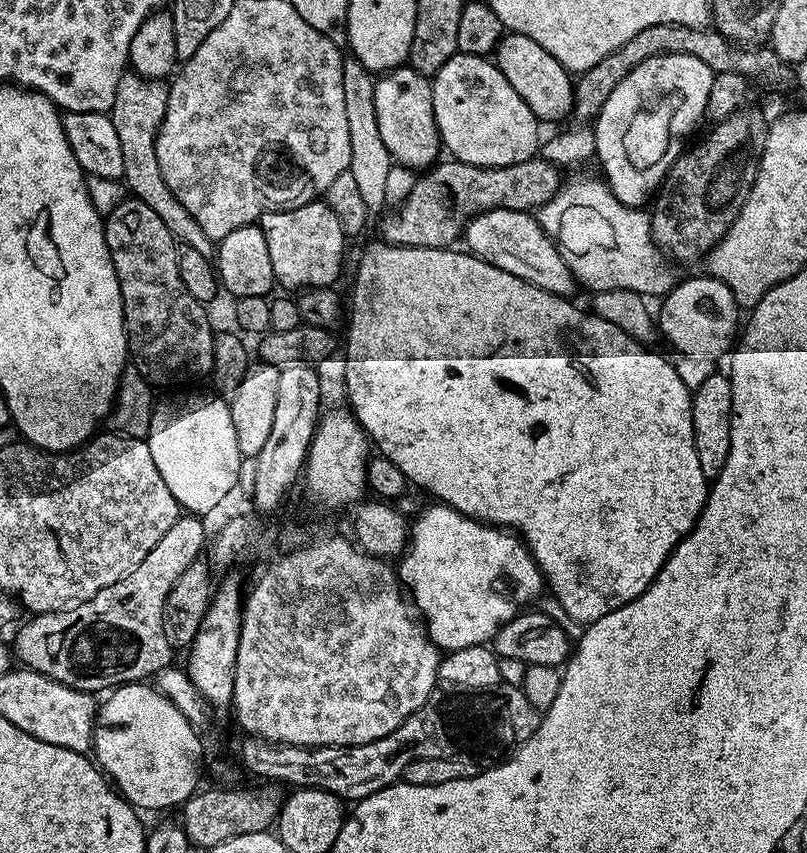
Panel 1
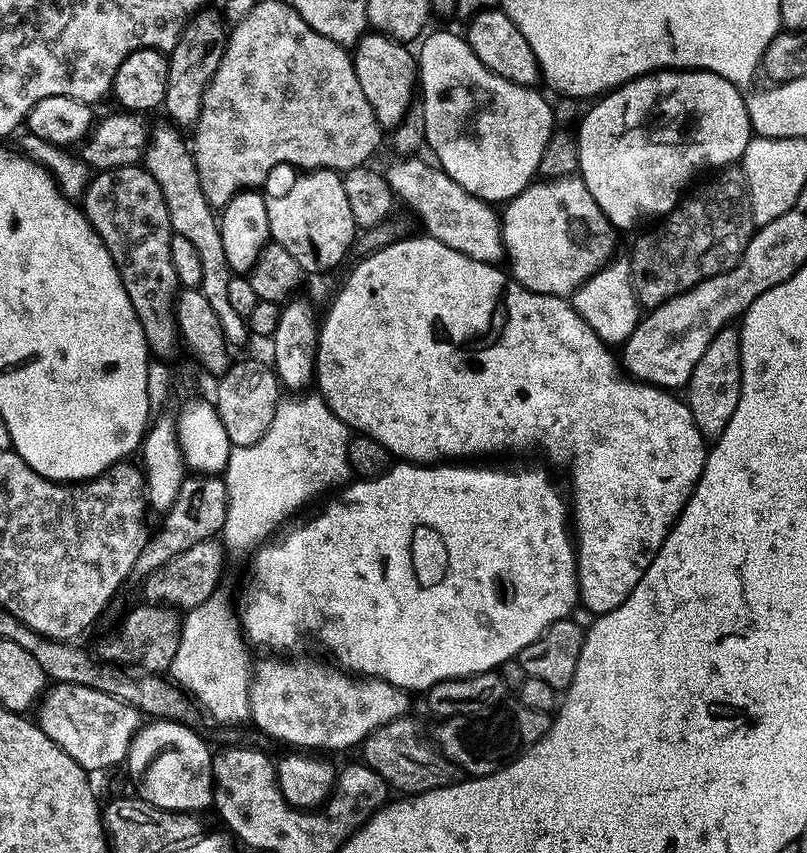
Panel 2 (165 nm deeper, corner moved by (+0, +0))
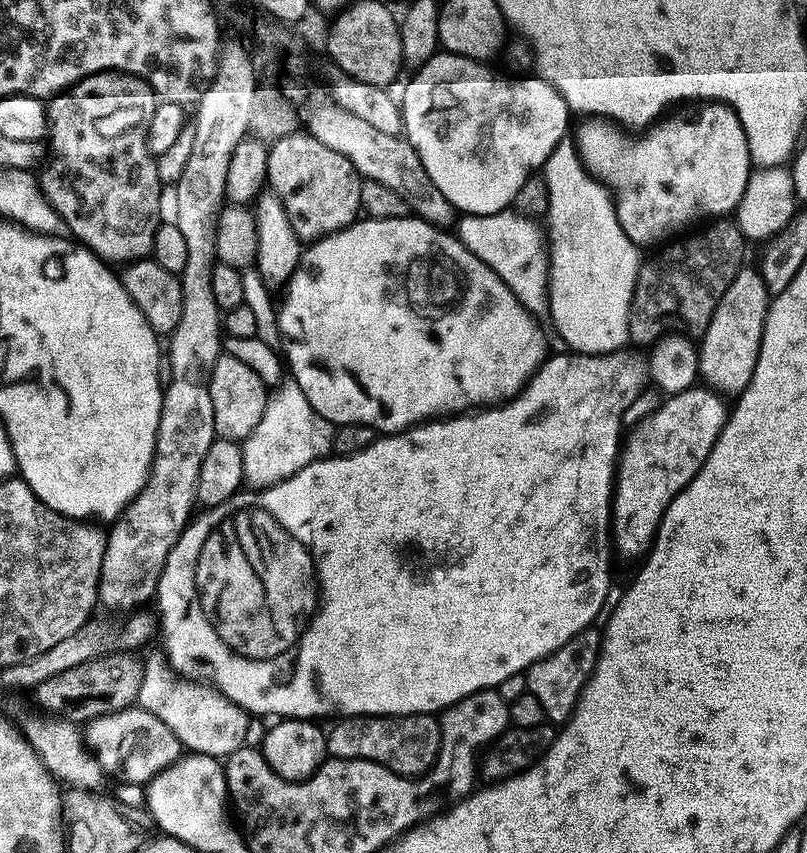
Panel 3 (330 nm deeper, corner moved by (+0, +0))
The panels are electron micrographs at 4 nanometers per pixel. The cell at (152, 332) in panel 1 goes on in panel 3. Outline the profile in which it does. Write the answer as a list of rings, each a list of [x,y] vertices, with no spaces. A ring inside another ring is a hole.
[[[111,71],[82,78],[67,92],[51,97],[46,104],[50,141],[52,140],[57,156],[52,162],[52,168],[45,167],[39,173],[40,188],[66,222],[68,232],[85,248],[91,248],[101,260],[112,266],[127,266],[149,259],[156,228],[162,222],[162,181],[156,169],[156,160],[147,147],[124,148],[124,135],[135,128],[143,129],[154,118],[157,103],[156,91],[141,76]]]

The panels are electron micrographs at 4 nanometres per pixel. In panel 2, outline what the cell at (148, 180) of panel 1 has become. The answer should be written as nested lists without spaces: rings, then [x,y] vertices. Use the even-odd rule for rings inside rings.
[[[168,122],[163,123],[151,129],[142,167],[152,175],[154,182],[158,182],[158,190],[162,190],[162,198],[166,198],[166,210],[170,214],[173,233],[186,238],[198,249],[202,261],[202,282],[199,290],[206,294],[211,308],[214,309],[214,315],[222,325],[222,334],[228,339],[229,345],[244,344],[250,340],[248,321],[242,314],[237,314],[228,301],[226,286],[230,286],[233,272],[230,270],[230,262],[226,262],[226,249],[222,247],[217,213],[202,190],[189,141],[180,137],[183,136],[181,129]]]

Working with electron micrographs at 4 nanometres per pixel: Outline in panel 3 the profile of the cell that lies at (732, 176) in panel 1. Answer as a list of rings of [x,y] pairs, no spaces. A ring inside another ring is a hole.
[[[720,218],[709,224],[712,225],[702,229],[701,232],[693,231],[688,234],[693,236],[685,235],[683,238],[665,243],[657,251],[661,251],[657,256],[652,256],[649,260],[647,257],[641,263],[636,275],[636,289],[632,295],[632,315],[628,318],[628,338],[633,345],[635,343],[651,345],[665,335],[666,330],[679,329],[676,328],[679,324],[684,328],[693,328],[696,334],[702,334],[706,330],[722,294],[726,294],[726,286],[734,282],[734,278],[745,263],[744,247],[746,247],[739,226],[731,219]]]

